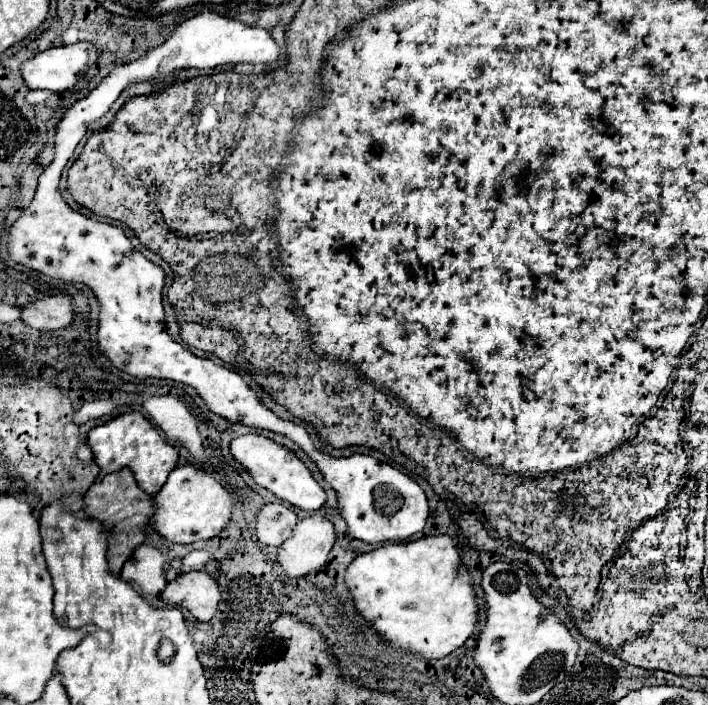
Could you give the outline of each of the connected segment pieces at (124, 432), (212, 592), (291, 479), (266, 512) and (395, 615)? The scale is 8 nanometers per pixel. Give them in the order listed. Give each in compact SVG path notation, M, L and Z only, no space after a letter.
M138 411L122 413L118 417L112 417L108 423L92 427L88 433L88 445L102 473L112 473L122 467L130 467L136 475L138 485L150 495L156 495L164 487L170 471L178 463L178 447L168 443L158 433L158 429L152 427L152 423Z
M206 571L178 575L160 595L168 605L188 609L198 621L210 621L218 611L220 587Z
M248 433L242 437L236 437L230 443L230 451L232 455L250 471L252 479L268 489L270 493L274 493L278 499L292 503L298 509L308 509L308 511L316 511L326 503L326 491L318 485L318 481L314 479L312 471L304 465L302 459L296 457L294 451L286 449L284 445L260 435L260 433Z
M268 503L258 513L256 537L264 545L280 547L280 543L284 543L284 539L288 539L288 535L292 535L296 521L300 521L298 515L292 509L286 509L286 505Z
M430 535L408 543L384 543L382 547L358 555L346 569L346 585L356 601L358 611L370 621L370 625L386 637L392 647L404 651L416 651L426 659L440 659L456 651L472 637L478 625L478 601L474 591L474 579L468 567L462 563L462 557L454 541L444 535Z

